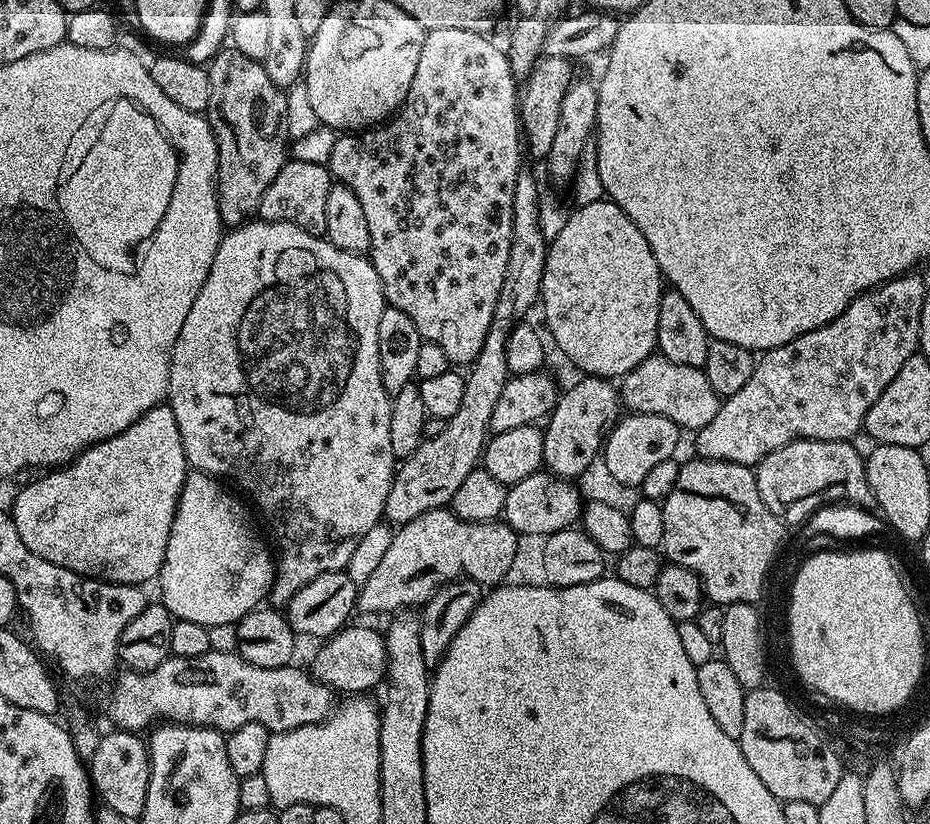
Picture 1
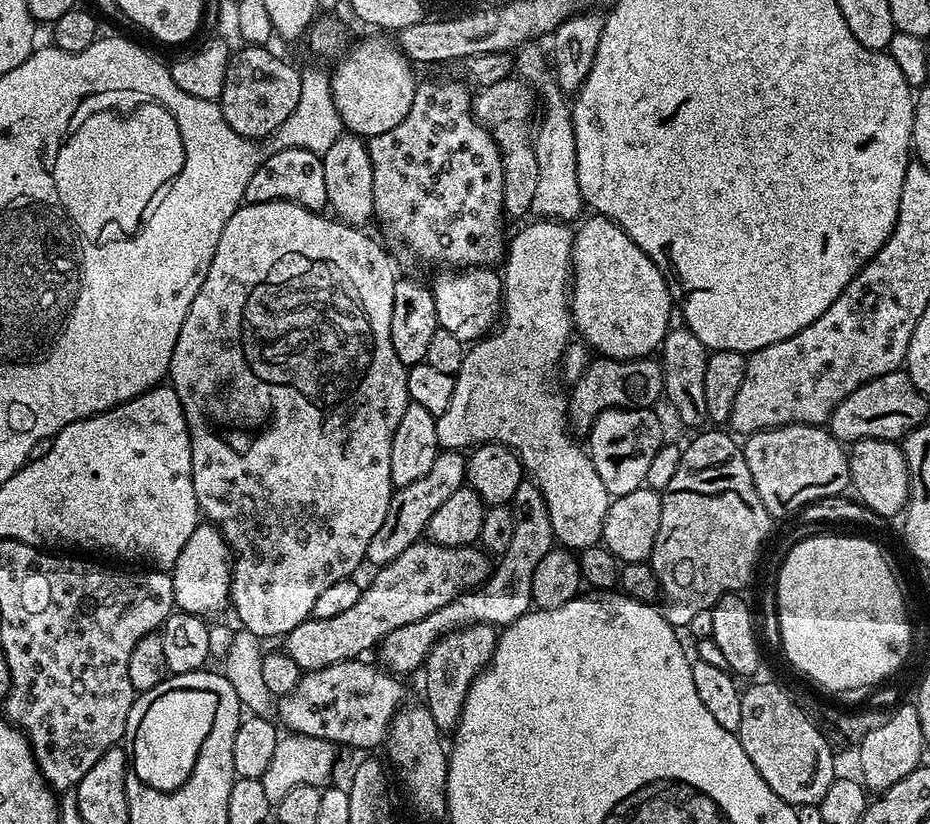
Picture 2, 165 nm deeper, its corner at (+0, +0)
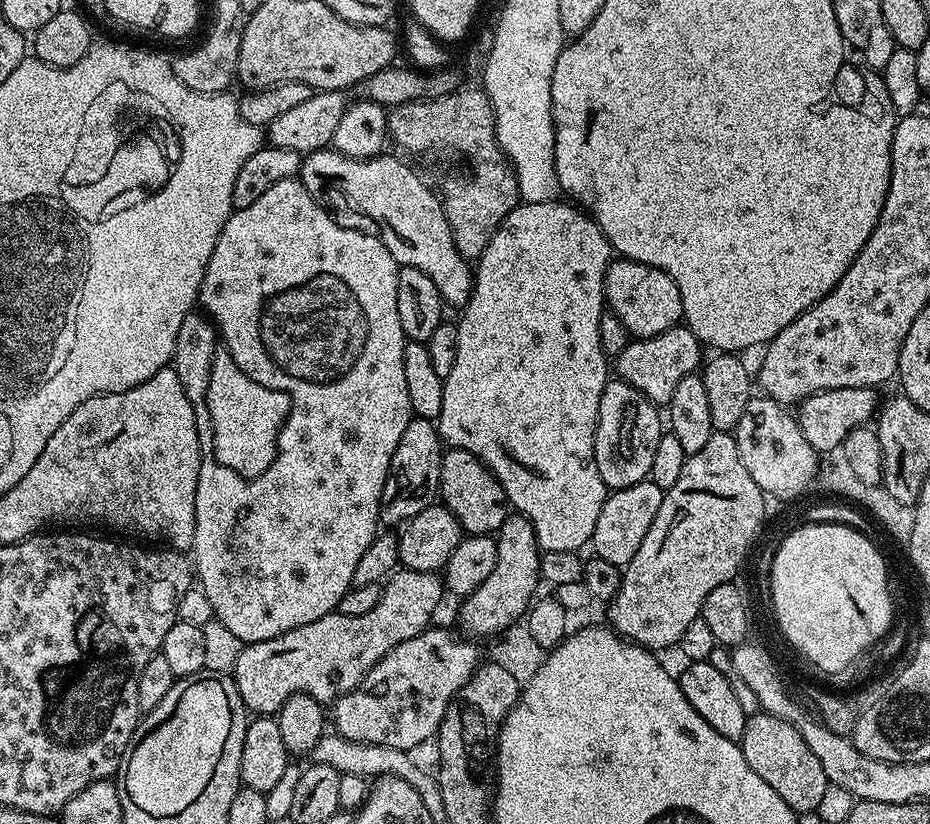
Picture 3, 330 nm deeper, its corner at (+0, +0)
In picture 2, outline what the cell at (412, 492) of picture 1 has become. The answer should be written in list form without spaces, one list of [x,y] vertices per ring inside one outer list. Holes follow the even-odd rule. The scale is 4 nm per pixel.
[[[441,450],[434,458],[430,470],[422,474],[422,478],[410,482],[410,486],[395,489],[390,498],[390,506],[386,510],[386,522],[370,538],[370,546],[366,546],[365,561],[370,565],[376,564],[377,569],[386,567],[402,550],[410,550],[427,533],[428,523],[434,515],[434,510],[454,494],[454,490],[465,487],[468,475],[468,462],[465,453],[460,450]]]

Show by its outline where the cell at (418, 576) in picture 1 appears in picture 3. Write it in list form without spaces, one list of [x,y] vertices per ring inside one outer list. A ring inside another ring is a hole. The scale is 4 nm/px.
[[[401,567],[388,577],[380,589],[378,606],[374,606],[374,610],[369,610],[367,614],[343,616],[337,610],[318,618],[318,622],[310,622],[306,626],[283,632],[278,638],[270,638],[257,644],[244,644],[236,656],[234,679],[245,709],[252,714],[272,716],[280,711],[286,698],[290,698],[295,692],[306,694],[319,704],[331,705],[339,696],[345,696],[358,687],[369,670],[382,657],[390,654],[390,650],[394,650],[398,642],[406,642],[406,638],[414,638],[429,627],[433,623],[432,615],[443,596],[446,596],[446,585],[437,573]]]

